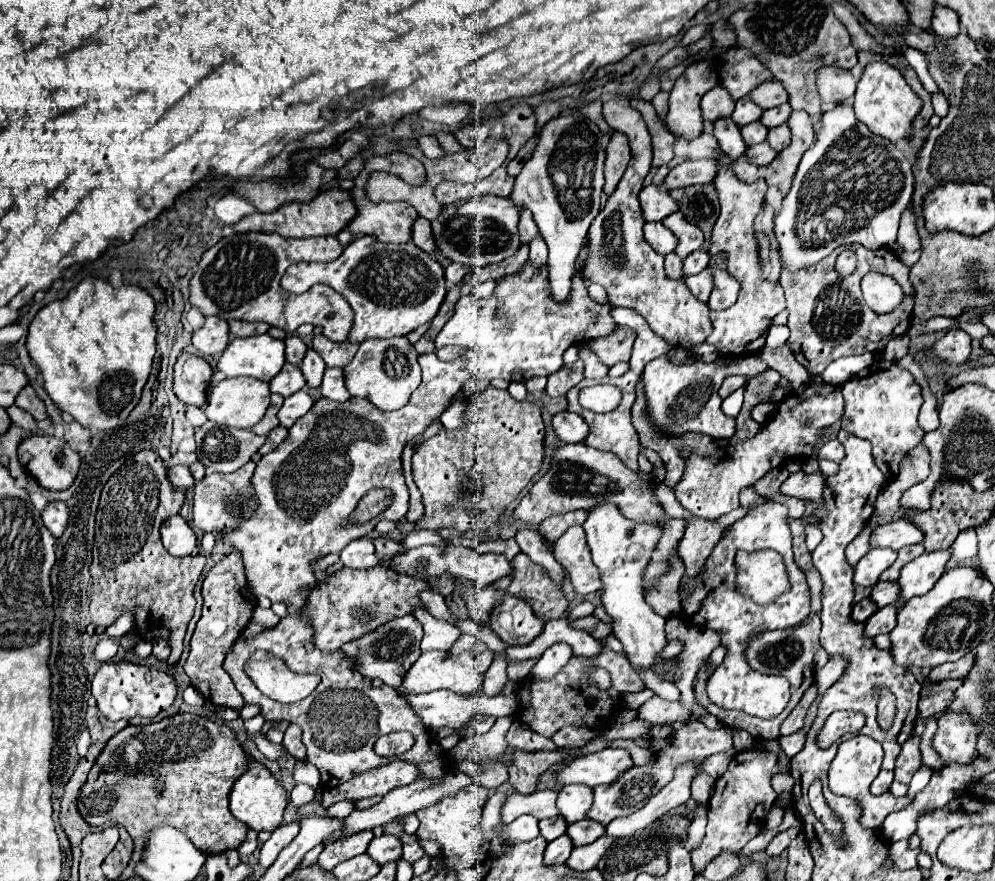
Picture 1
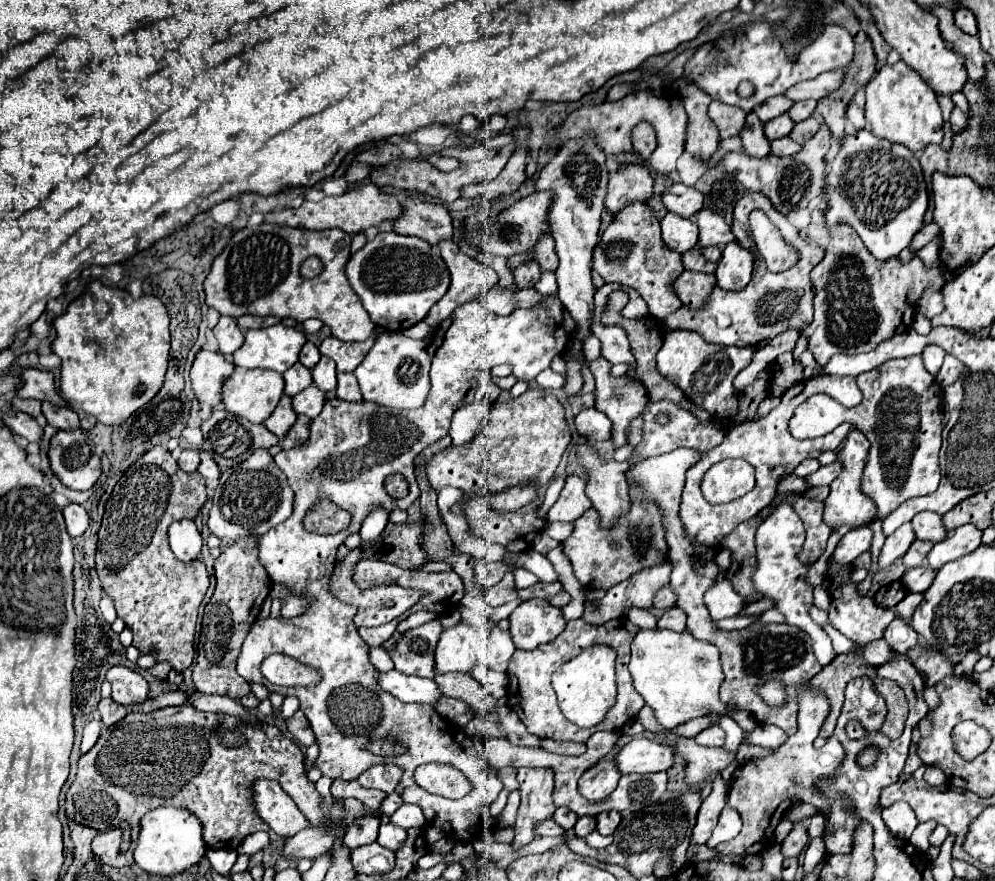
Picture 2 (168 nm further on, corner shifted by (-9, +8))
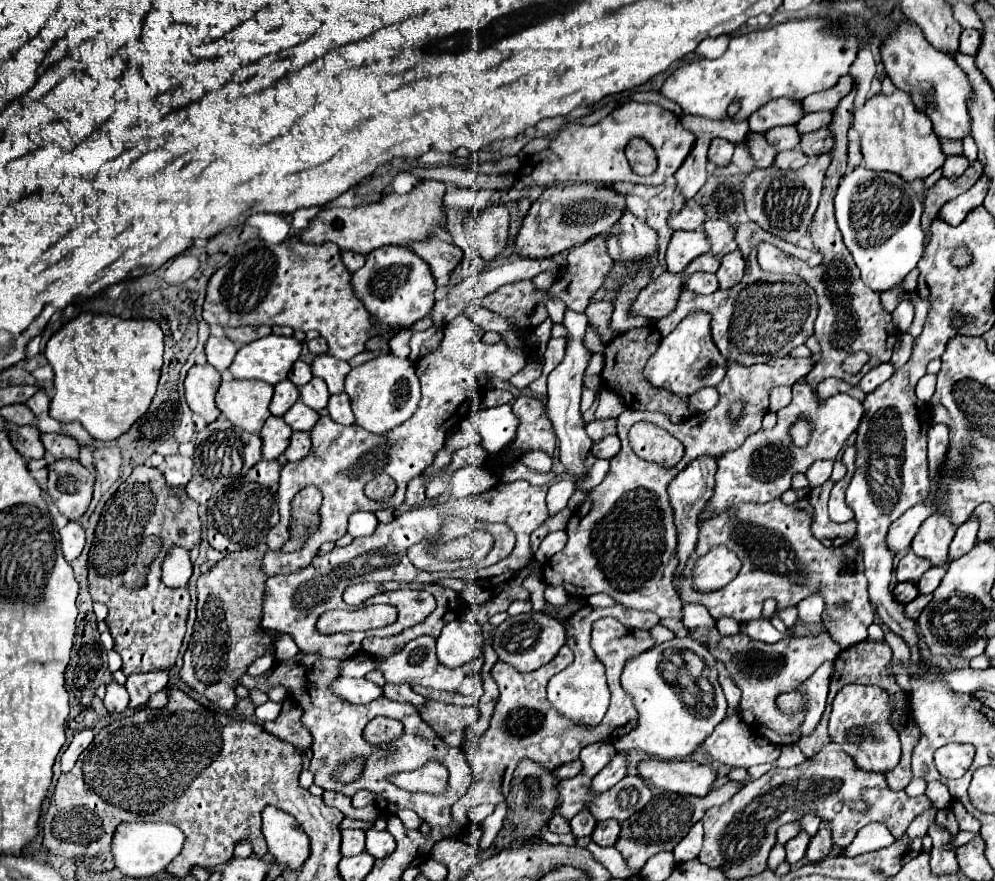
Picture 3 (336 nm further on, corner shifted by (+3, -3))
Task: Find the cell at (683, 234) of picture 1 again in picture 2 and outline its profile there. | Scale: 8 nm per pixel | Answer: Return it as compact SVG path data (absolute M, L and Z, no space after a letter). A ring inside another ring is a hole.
M702 209L696 217L694 217L698 229L700 229L700 237L698 237L698 247L708 247L708 245L716 245L716 247L724 247L726 243L734 241L730 225L724 223L724 219L720 215L716 215L710 209Z

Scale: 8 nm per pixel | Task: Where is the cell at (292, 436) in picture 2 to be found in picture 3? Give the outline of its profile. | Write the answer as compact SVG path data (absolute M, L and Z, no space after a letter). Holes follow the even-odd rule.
M294 432L292 434L292 440L290 440L290 446L286 448L286 458L290 462L294 460L302 460L310 454L310 448L312 448L312 442L310 442L310 432Z

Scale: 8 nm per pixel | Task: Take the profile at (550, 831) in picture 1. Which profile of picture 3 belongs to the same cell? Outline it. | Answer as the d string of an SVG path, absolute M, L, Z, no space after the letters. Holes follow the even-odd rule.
M556 814L556 816L552 816L552 820L548 822L548 830L550 830L550 832L556 832L556 834L566 834L566 832L570 832L572 828L570 828L570 822L568 822L564 816Z

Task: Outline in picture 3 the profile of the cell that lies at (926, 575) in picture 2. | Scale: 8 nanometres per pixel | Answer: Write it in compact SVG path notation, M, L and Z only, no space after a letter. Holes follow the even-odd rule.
M936 566L930 568L930 570L928 570L920 580L918 580L920 594L930 594L930 592L934 592L934 590L940 586L944 574L946 574L944 568L936 568Z

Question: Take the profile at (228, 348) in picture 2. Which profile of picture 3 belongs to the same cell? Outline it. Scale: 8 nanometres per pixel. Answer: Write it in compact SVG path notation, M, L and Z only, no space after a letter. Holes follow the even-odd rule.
M210 336L206 342L206 356L208 356L208 364L212 364L218 372L226 372L236 356L238 348L232 340L228 340L226 336Z

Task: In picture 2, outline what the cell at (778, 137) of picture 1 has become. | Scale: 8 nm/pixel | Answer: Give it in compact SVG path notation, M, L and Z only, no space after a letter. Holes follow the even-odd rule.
M808 117L808 119L800 121L800 123L796 123L794 129L792 129L792 133L788 137L792 141L796 141L796 143L802 145L804 141L808 141L808 137L812 137L812 133L816 133L818 127L820 127L820 121L816 117Z

